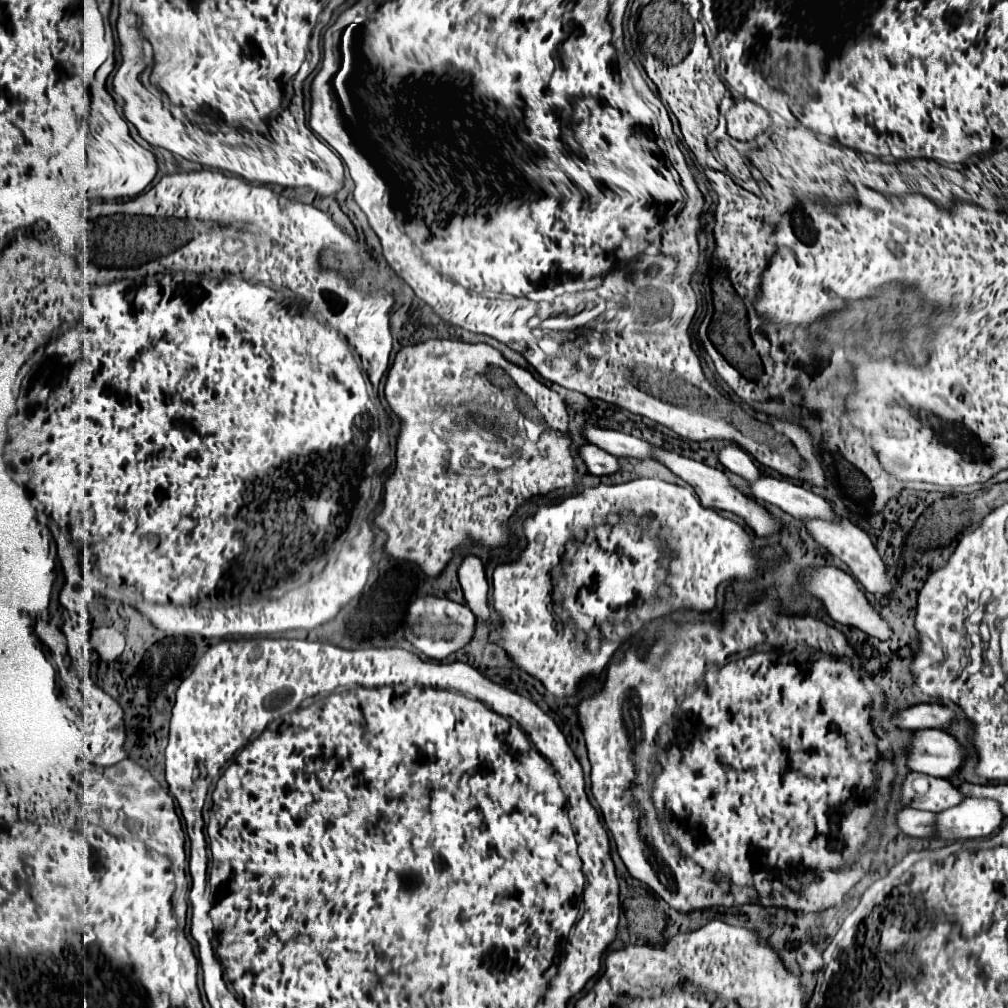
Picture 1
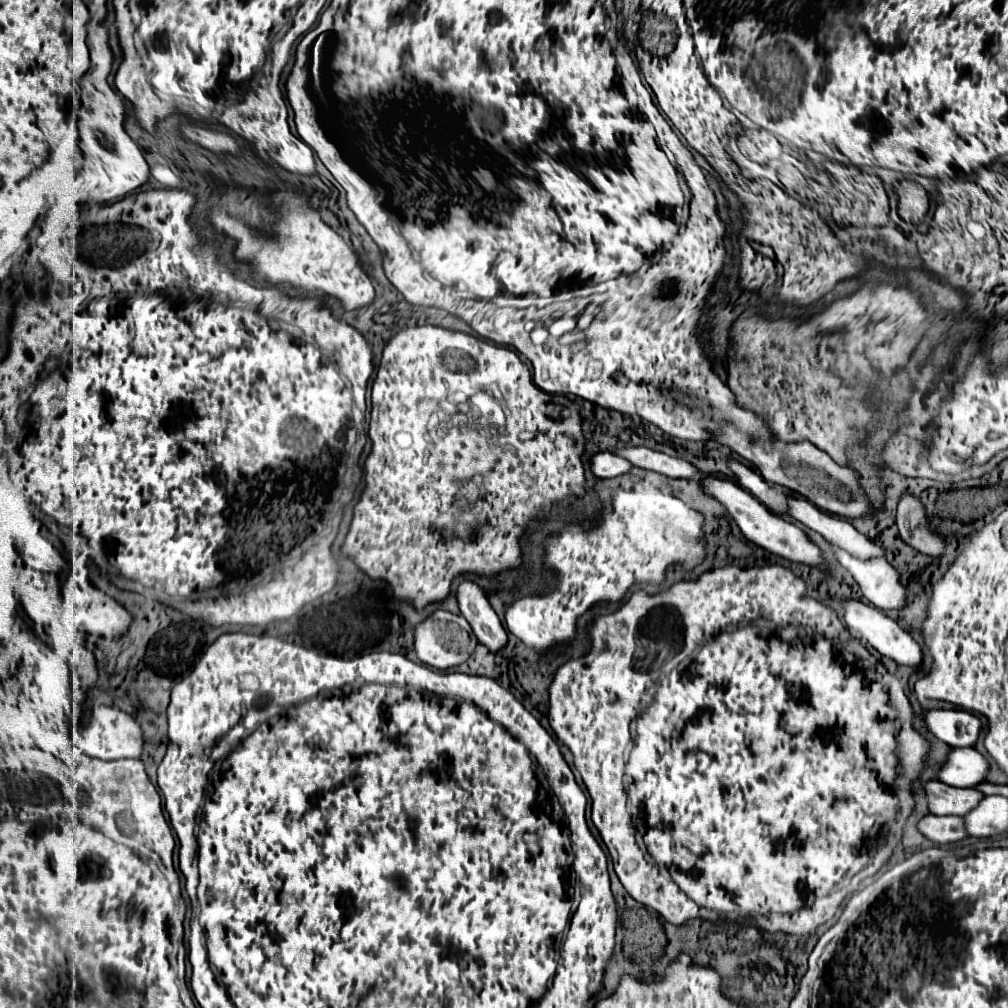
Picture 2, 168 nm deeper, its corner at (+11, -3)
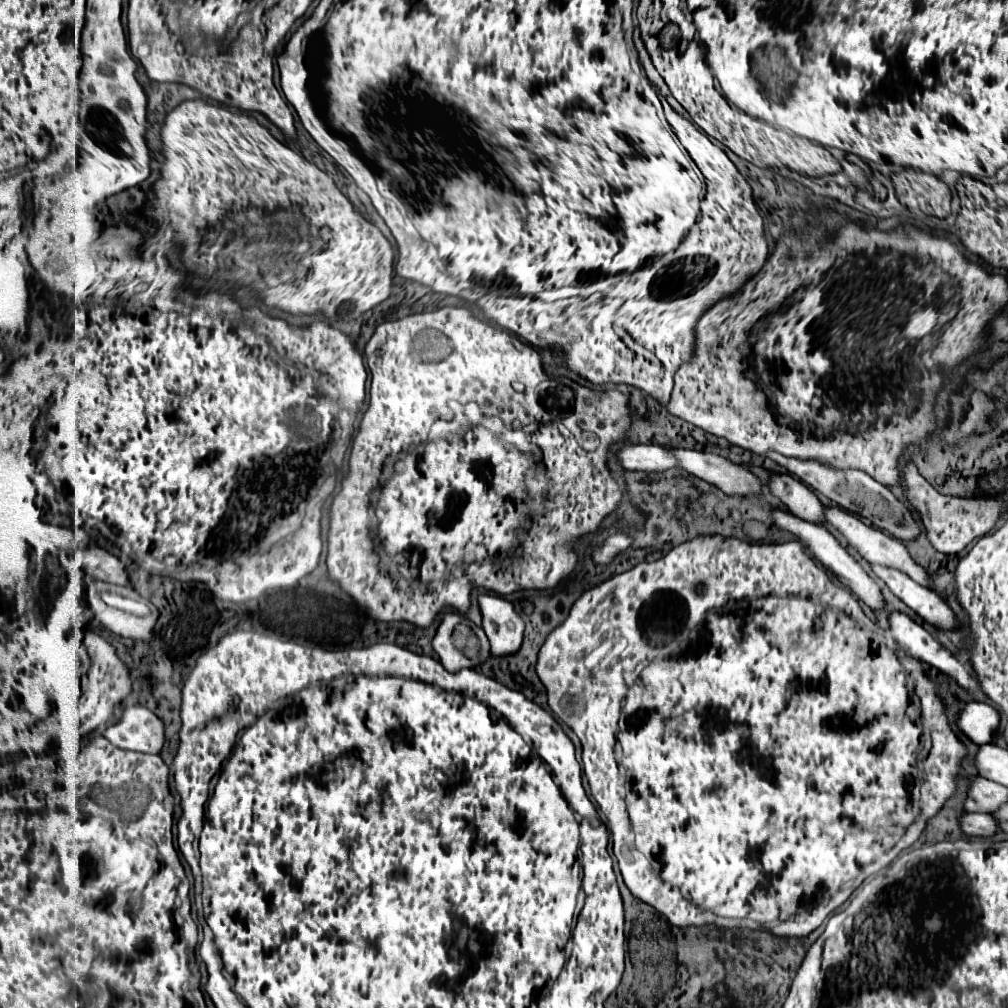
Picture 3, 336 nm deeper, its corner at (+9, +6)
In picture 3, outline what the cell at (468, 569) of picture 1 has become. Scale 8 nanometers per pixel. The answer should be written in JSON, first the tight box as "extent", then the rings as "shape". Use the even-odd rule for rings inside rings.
{"extent":[478,593,524,655],"shape":[[[480,593],[478,605],[482,613],[482,629],[488,635],[492,655],[510,655],[518,651],[524,635],[524,623],[512,603],[490,593]]]}

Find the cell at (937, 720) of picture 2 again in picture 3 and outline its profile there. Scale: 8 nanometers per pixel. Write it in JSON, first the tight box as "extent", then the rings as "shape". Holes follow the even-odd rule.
{"extent":[956,701,1000,745],"shape":[[[978,701],[964,703],[956,719],[956,727],[976,745],[992,743],[998,723],[1000,723],[1000,713],[992,705]]]}

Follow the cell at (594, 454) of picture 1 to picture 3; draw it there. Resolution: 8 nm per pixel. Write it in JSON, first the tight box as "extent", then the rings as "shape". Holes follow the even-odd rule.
{"extent":[618,443,676,471],"shape":[[[624,443],[618,451],[618,461],[630,471],[666,471],[676,467],[676,459],[660,445],[630,445]]]}

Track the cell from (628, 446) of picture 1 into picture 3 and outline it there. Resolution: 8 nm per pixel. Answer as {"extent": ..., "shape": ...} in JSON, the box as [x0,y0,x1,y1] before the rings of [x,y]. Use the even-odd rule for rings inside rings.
{"extent":[668,449,762,495],"shape":[[[668,449],[674,453],[678,467],[688,471],[690,475],[704,479],[728,495],[758,495],[762,491],[762,483],[746,471],[742,465],[736,465],[720,455],[702,453],[694,449]]]}

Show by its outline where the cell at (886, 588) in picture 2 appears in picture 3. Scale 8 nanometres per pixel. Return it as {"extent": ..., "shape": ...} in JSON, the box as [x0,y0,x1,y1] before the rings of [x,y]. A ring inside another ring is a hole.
{"extent":[872,565,958,629],"shape":[[[872,565],[872,571],[878,579],[882,579],[888,585],[888,589],[898,599],[902,599],[910,609],[914,609],[922,619],[934,623],[940,629],[954,629],[958,625],[952,609],[932,589],[918,585],[898,569]]]}

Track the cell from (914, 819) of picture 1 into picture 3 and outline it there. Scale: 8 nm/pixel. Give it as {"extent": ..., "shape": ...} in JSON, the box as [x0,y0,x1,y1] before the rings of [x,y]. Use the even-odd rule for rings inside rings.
{"extent":[958,813,998,837],"shape":[[[962,813],[958,817],[958,823],[966,835],[988,837],[988,835],[994,835],[998,831],[994,817],[990,817],[986,813]]]}

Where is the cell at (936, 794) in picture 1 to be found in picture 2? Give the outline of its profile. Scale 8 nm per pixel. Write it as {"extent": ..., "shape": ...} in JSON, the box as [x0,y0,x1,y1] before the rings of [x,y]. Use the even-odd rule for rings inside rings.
{"extent":[924,780,984,816],"shape":[[[938,780],[928,782],[924,788],[930,800],[930,812],[938,816],[964,816],[984,798],[984,794],[974,788],[954,788]]]}

